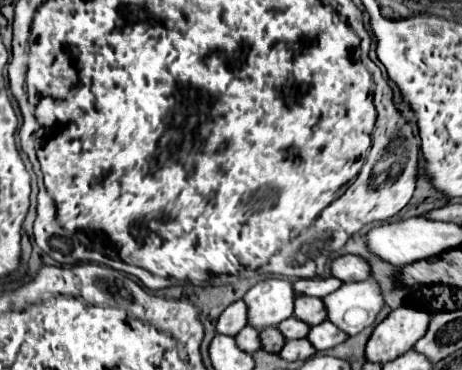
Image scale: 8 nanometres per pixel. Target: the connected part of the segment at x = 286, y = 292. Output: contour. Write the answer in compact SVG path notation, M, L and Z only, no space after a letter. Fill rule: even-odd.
M275 277L259 281L243 295L243 303L247 305L247 323L255 329L277 327L283 319L293 315L293 299L291 281Z

